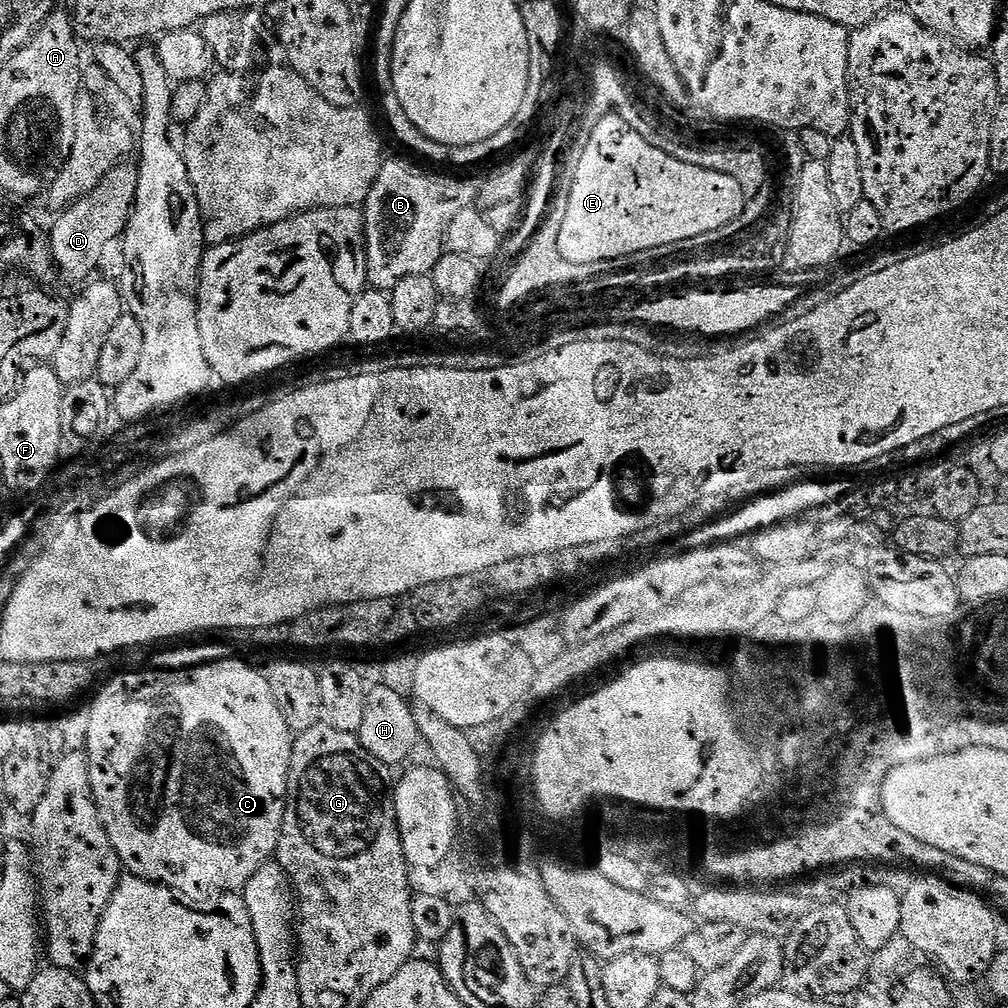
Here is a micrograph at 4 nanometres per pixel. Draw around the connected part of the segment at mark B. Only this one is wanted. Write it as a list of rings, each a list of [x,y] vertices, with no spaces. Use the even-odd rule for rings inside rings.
[[[388,160],[381,163],[378,178],[370,186],[368,196],[362,205],[364,218],[364,239],[362,241],[362,259],[368,269],[368,284],[376,290],[391,290],[402,278],[427,276],[435,264],[446,252],[444,235],[450,222],[468,192],[467,179],[455,180],[452,176],[435,176],[432,172],[423,172],[415,168],[408,160]]]

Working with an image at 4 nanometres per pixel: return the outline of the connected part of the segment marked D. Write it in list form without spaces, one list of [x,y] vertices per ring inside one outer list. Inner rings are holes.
[[[125,162],[110,170],[102,182],[90,194],[86,194],[75,204],[63,209],[56,220],[56,225],[50,228],[50,247],[52,260],[55,267],[60,272],[64,271],[72,280],[87,281],[92,271],[104,260],[104,255],[108,252],[108,247],[112,243],[117,243],[118,238],[123,237],[124,227],[128,225],[128,219],[132,213],[132,207],[136,201],[136,191],[138,190],[138,167],[135,163]]]

